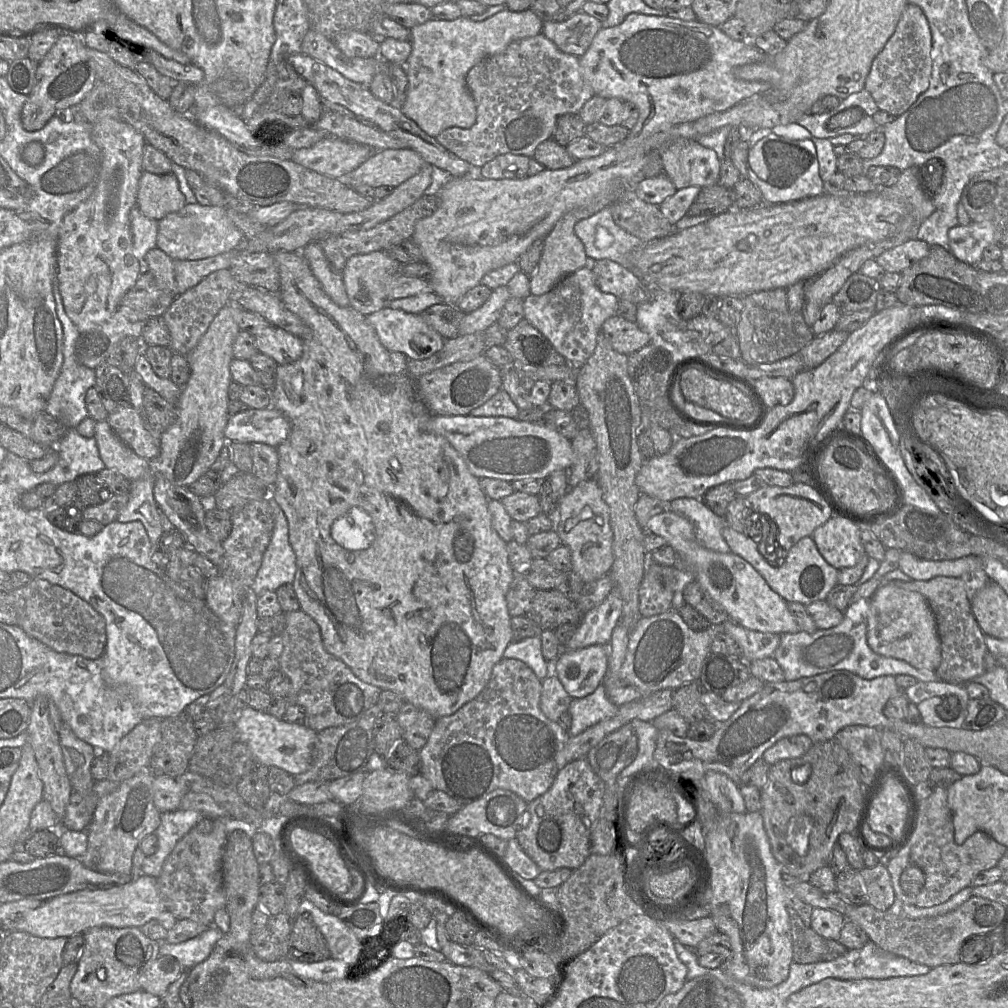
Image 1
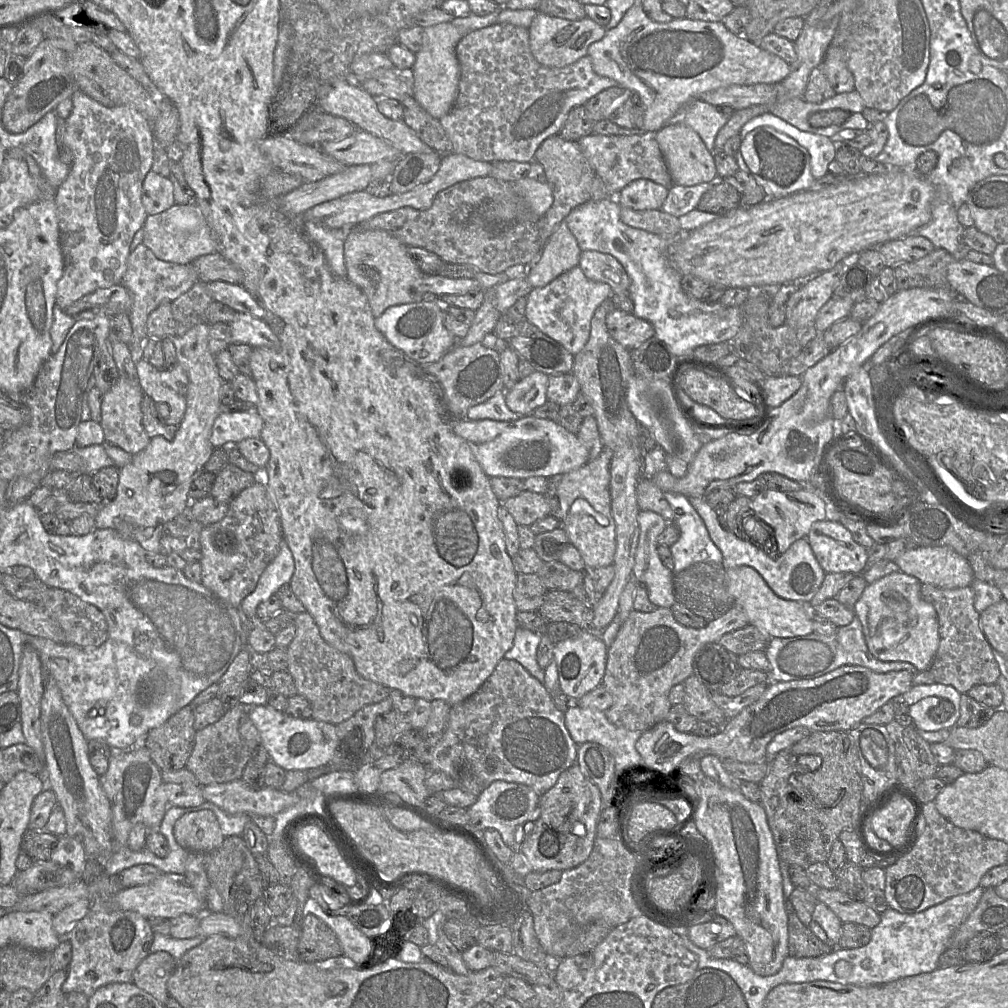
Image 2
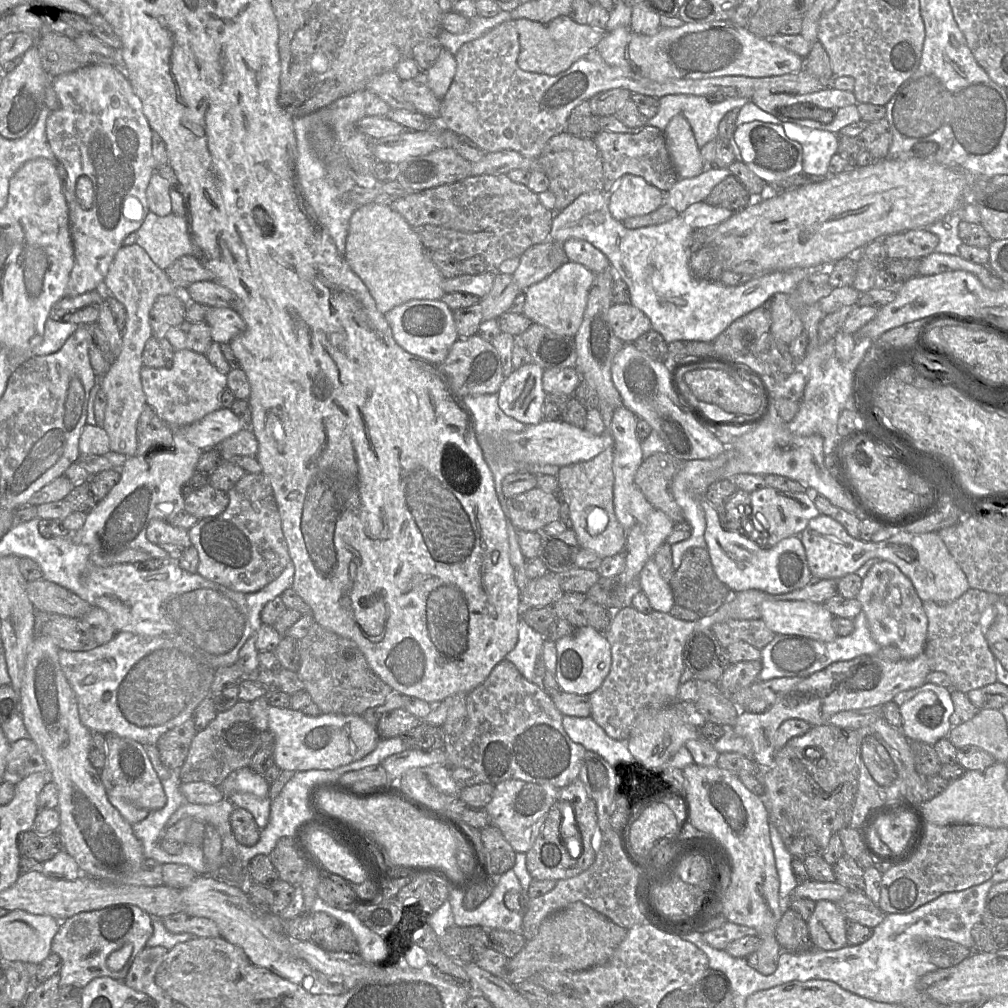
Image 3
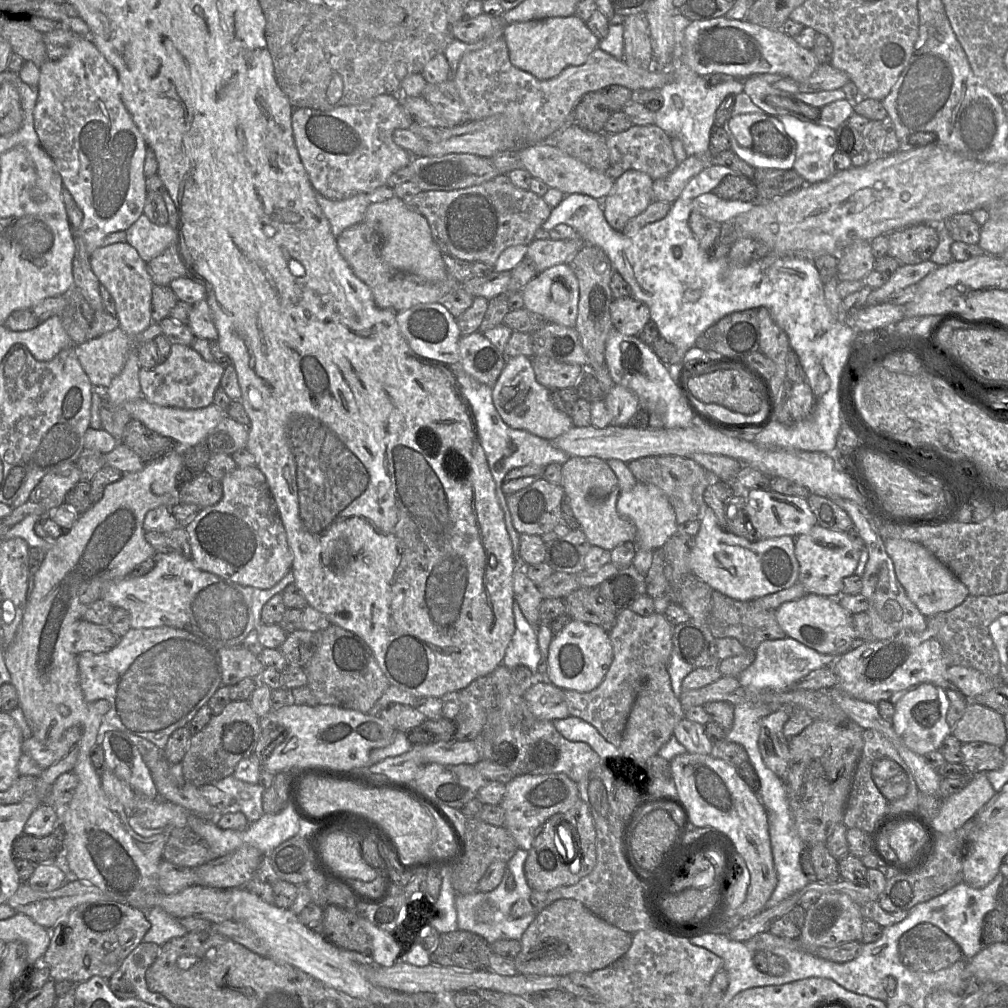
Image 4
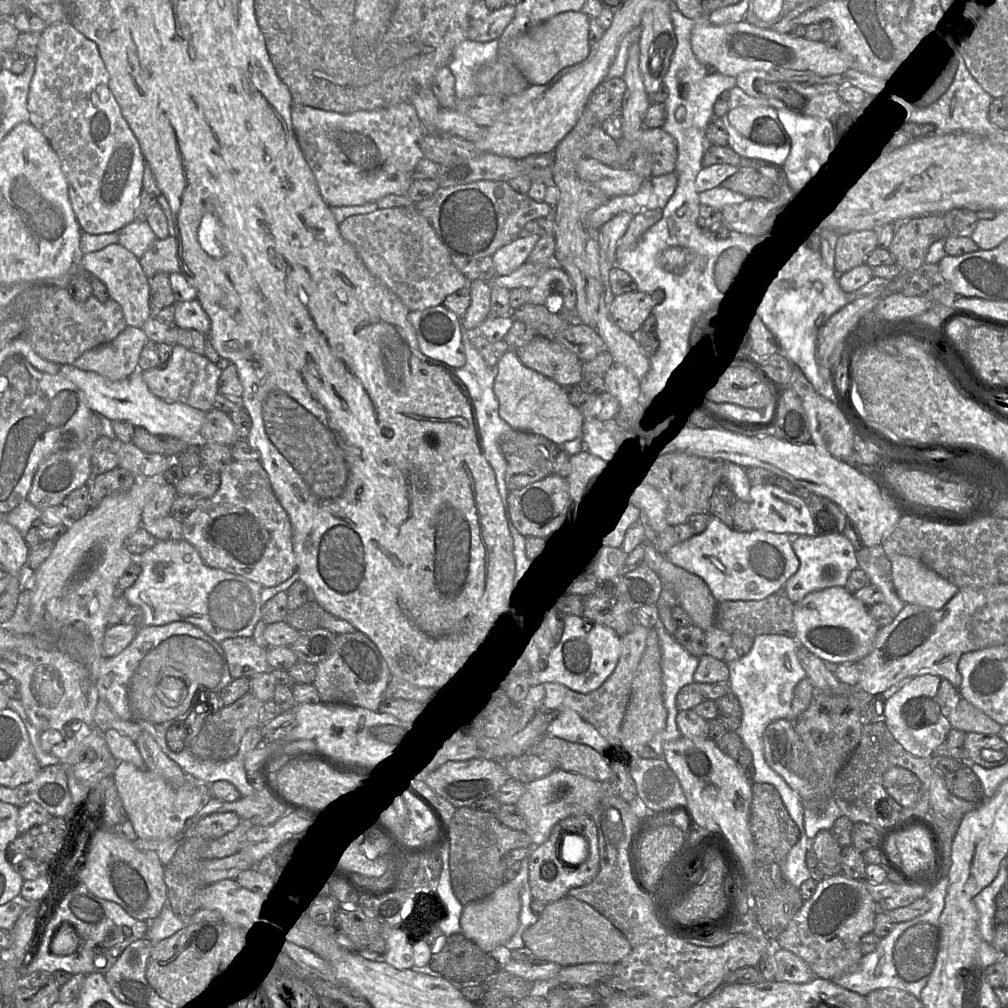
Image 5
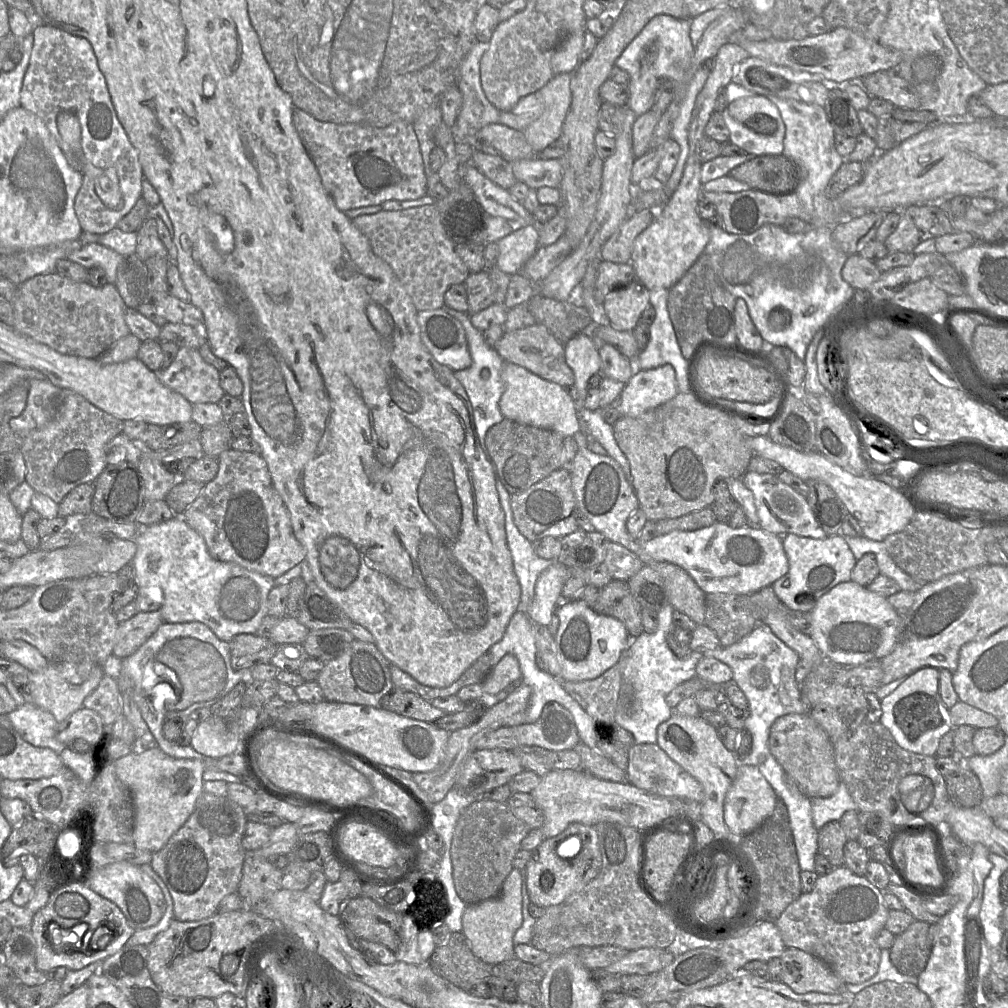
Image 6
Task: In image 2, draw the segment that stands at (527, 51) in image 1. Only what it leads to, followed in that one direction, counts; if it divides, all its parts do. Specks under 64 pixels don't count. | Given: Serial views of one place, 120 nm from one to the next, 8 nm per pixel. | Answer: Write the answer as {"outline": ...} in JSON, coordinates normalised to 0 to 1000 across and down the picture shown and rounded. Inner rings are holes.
{"outline":[[[489,24],[468,31],[453,43],[451,51],[456,65],[454,93],[447,110],[436,120],[448,142],[448,151],[474,160],[527,162],[537,142],[555,133],[568,107],[613,84],[610,79],[593,74],[583,55],[558,67],[536,63],[527,53],[524,29],[508,24]]]}

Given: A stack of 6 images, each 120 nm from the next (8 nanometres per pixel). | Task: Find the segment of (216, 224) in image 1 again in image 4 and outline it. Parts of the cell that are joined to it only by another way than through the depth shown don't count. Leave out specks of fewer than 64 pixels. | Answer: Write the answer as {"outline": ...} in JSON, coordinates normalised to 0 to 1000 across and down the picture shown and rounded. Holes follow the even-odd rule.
{"outline":[[[141,212],[125,229],[125,240],[133,245],[139,255],[144,260],[149,260],[152,256],[162,251],[168,244],[177,243],[177,229],[167,223],[155,223]]]}

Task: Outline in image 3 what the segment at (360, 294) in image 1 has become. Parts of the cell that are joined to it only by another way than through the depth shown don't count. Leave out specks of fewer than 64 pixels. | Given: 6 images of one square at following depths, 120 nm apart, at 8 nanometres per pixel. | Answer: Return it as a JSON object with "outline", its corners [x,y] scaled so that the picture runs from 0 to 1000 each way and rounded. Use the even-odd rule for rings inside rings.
{"outline":[[[369,200],[351,210],[346,220],[342,257],[365,286],[375,309],[381,313],[405,299],[438,298],[441,292],[438,285],[441,276],[426,255],[426,248],[402,216],[389,207],[388,201]]]}

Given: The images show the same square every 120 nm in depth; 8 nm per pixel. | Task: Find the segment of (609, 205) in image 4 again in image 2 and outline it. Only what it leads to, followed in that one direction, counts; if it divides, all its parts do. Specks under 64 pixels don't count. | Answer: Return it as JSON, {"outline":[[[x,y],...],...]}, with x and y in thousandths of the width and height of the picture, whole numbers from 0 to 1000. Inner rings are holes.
{"outline":[[[632,178],[621,184],[610,197],[616,205],[632,209],[656,207],[663,188],[644,178]]]}

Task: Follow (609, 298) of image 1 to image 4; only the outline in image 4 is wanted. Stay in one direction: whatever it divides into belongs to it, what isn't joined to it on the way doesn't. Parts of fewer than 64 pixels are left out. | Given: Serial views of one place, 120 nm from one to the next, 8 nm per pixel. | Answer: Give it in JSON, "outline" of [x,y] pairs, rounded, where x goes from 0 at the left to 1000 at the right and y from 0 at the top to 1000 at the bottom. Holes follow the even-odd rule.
{"outline":[[[555,262],[534,271],[518,287],[520,306],[537,313],[543,319],[570,324],[573,313],[574,281],[563,262]]]}

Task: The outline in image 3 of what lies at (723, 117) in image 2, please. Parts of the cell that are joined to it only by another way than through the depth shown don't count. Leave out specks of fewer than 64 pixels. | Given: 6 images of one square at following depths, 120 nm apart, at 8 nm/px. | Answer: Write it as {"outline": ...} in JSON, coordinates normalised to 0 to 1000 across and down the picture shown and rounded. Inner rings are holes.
{"outline":[[[664,93],[653,99],[653,111],[642,123],[659,131],[665,119],[676,114],[684,121],[693,147],[712,135],[713,122],[722,111],[733,111],[743,100],[741,97],[720,97],[704,101],[698,95],[684,93]]]}

